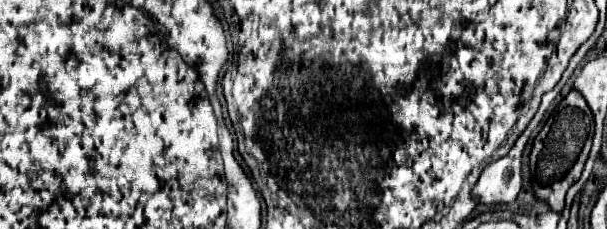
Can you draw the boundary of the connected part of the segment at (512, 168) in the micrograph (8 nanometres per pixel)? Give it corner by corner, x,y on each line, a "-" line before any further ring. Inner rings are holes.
539,115
529,123
529,127
519,135
519,139
515,141
515,145
511,147
511,151
489,163
475,189
473,189
473,195
479,199
479,203
483,205
493,205
493,203
509,203
509,201
515,201
517,193
521,191
521,185
523,185
523,171
521,171
521,161
523,161
523,151
525,151
525,145
531,137
531,133
537,129
537,123
539,121

